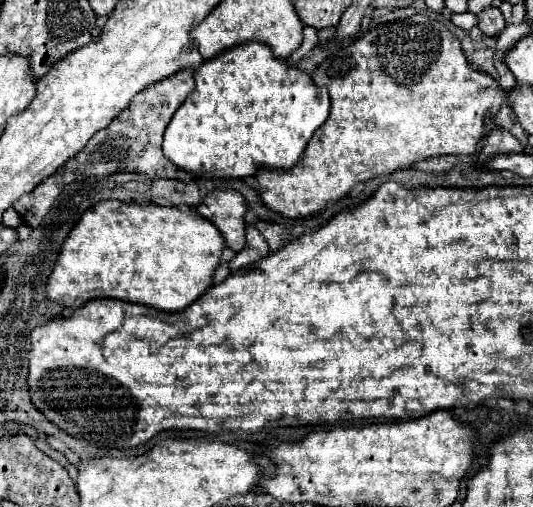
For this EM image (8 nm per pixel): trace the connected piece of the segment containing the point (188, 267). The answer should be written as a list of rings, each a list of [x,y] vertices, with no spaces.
[[[102,201],[88,209],[76,227],[70,231],[70,237],[62,245],[60,257],[54,265],[54,271],[46,285],[46,295],[66,307],[80,307],[82,303],[98,297],[120,299],[130,303],[140,303],[154,307],[158,311],[182,311],[198,295],[204,295],[212,285],[214,271],[220,265],[222,251],[226,241],[222,233],[200,215],[188,215],[178,207],[160,207],[160,205],[142,205],[142,203],[120,203],[120,201]]]

